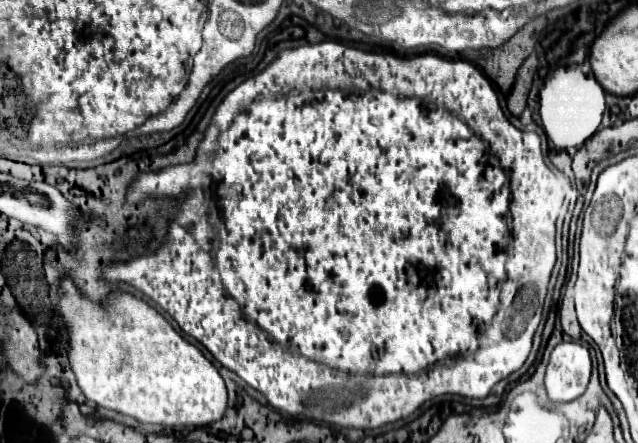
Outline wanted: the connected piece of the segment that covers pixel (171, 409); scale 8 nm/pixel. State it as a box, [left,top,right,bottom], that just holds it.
[58,276,226,426]

